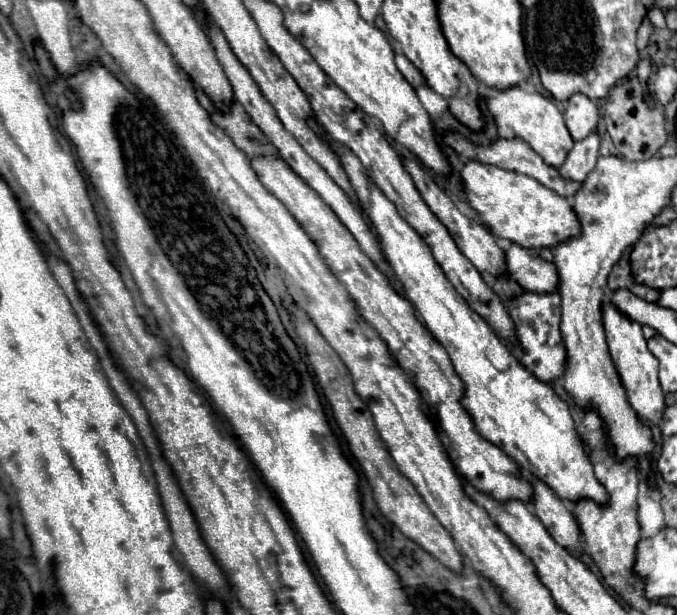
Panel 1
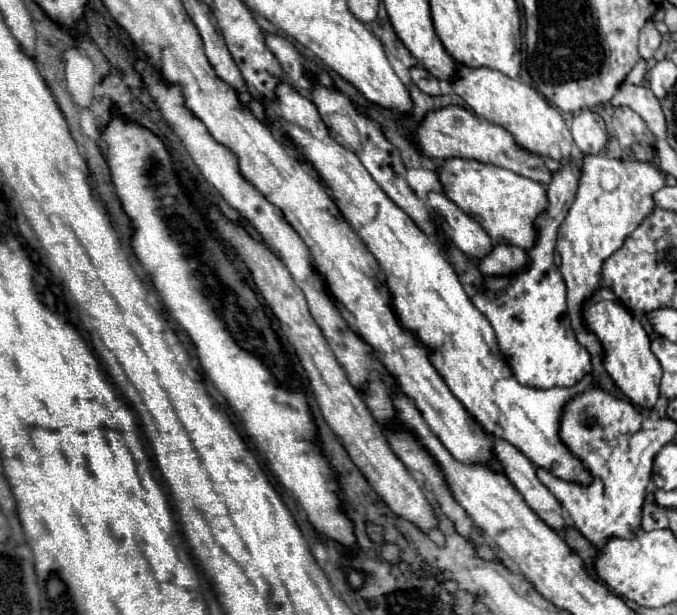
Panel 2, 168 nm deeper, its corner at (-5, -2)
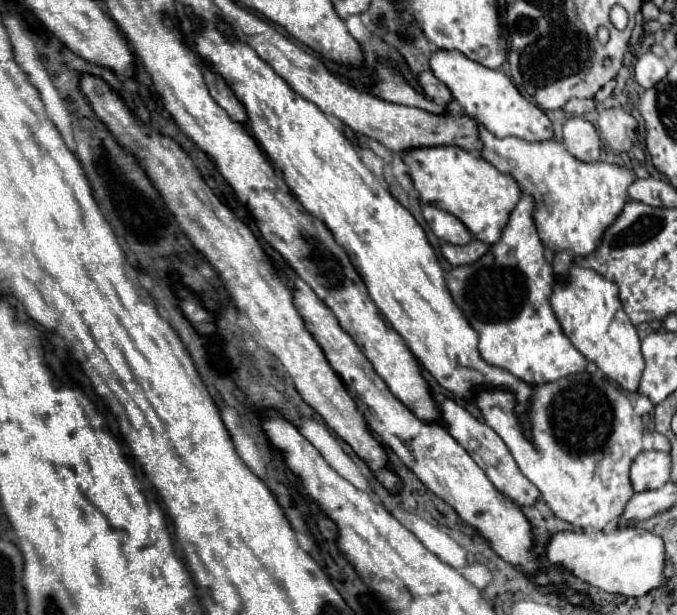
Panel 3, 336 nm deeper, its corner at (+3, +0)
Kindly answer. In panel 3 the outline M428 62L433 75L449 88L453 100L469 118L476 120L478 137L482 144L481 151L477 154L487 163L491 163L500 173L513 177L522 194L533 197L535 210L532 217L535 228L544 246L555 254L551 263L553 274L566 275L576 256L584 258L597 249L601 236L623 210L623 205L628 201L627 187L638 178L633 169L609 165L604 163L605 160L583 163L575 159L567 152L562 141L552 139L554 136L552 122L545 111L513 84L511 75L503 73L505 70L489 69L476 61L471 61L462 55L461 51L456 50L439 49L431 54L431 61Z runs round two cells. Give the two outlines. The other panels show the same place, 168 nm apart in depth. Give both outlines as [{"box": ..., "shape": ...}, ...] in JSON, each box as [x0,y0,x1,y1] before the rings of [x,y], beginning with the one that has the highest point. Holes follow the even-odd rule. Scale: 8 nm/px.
[{"box":[431,49,553,142],"shape":[[[439,49],[431,54],[431,72],[449,88],[453,100],[469,118],[480,121],[496,137],[518,137],[530,142],[547,141],[553,138],[551,121],[542,108],[529,99],[512,82],[505,70],[493,70],[471,61],[461,51]]]},{"box":[476,121,635,276],"shape":[[[476,121],[481,151],[477,154],[497,171],[515,179],[522,194],[533,197],[535,210],[533,220],[537,233],[555,256],[551,263],[553,274],[564,276],[576,256],[587,257],[599,246],[607,227],[615,222],[617,215],[628,201],[627,187],[635,181],[633,169],[609,165],[605,160],[583,163],[567,152],[562,141],[548,139],[530,142],[518,137],[499,138]]]}]

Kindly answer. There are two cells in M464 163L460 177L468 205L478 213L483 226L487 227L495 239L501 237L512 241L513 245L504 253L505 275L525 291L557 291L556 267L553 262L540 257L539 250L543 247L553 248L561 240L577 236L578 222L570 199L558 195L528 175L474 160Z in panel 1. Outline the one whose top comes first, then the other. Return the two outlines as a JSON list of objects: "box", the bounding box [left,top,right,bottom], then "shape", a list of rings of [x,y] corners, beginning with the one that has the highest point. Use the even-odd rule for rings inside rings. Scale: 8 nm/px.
[{"box":[460,160,578,251],"shape":[[[474,160],[464,163],[460,177],[468,205],[478,213],[483,226],[495,239],[501,237],[520,247],[539,251],[543,247],[553,248],[561,240],[577,236],[578,222],[570,199],[558,195],[528,175]]]},{"box":[504,245,557,293],"shape":[[[510,245],[504,253],[505,275],[525,291],[549,293],[557,291],[557,271],[553,262],[545,261],[539,251]]]}]

